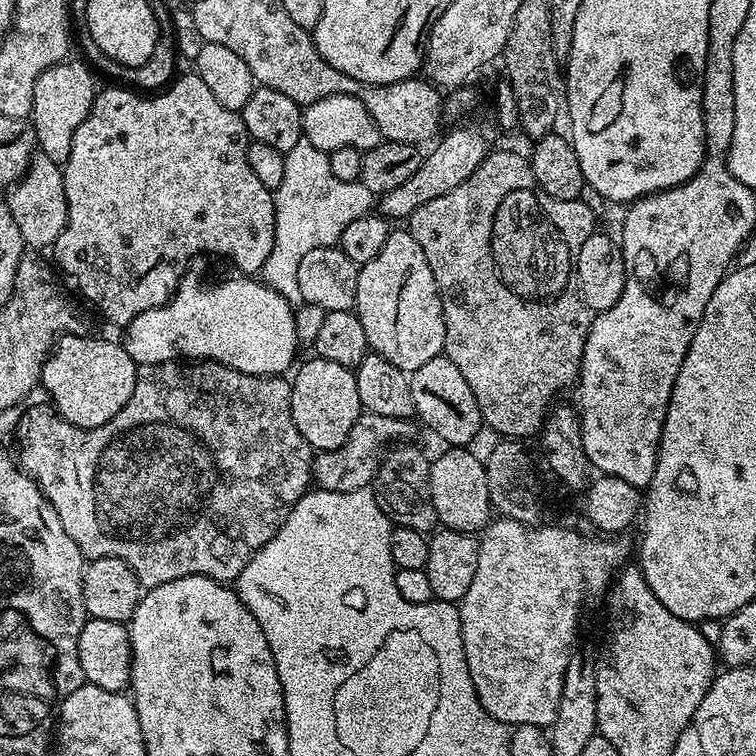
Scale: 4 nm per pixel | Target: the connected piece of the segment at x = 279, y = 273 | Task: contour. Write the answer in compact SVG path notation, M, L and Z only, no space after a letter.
M300 139L289 152L284 153L284 173L282 182L274 190L276 201L276 225L274 226L274 246L270 249L270 258L261 266L258 276L268 287L273 288L282 298L286 298L289 304L296 306L301 303L298 290L298 265L302 258L310 250L318 247L330 247L339 245L342 238L342 230L350 226L357 218L369 215L374 208L374 193L366 190L366 186L359 180L354 182L338 182L334 173L330 170L328 153L318 150L309 140Z

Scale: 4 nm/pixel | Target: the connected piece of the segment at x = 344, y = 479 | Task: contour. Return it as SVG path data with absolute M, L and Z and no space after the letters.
M361 411L346 442L338 450L316 452L314 456L314 484L331 492L353 492L368 488L389 446L413 439L417 425L412 420L382 418L382 414Z

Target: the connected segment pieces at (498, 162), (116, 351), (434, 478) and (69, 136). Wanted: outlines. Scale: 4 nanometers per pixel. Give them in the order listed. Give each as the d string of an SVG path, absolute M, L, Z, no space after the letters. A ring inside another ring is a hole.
M489 151L484 161L466 178L466 182L454 186L447 194L441 194L439 198L433 198L426 202L426 206L418 206L414 214L407 217L406 231L412 235L414 242L422 246L422 254L426 254L426 262L430 262L430 274L434 274L434 282L440 291L440 301L444 311L446 322L446 342L443 355L447 356L458 370L462 370L462 378L470 390L474 390L474 398L480 407L480 418L485 425L488 424L504 438L535 437L544 426L544 418L553 407L555 398L559 392L564 392L568 387L575 385L580 379L580 363L586 346L586 338L590 334L590 326L594 313L586 306L584 299L580 297L580 287L576 277L576 263L578 262L578 250L582 250L582 242L590 238L597 231L597 213L592 212L590 206L579 198L567 198L560 200L559 195L551 196L538 186L538 182L532 173L531 163L524 160L516 152Z
M62 336L56 341L46 362L40 371L40 384L48 392L48 399L53 408L66 421L79 428L97 428L114 418L126 402L130 402L130 394L134 394L136 370L138 365L126 354L123 343L112 340L99 340L96 336Z
M448 446L437 460L428 465L430 494L434 502L436 519L443 527L459 532L483 533L494 516L488 479L484 469L485 461L480 460L468 446Z
M69 58L50 66L34 82L34 102L30 123L36 131L39 151L50 162L63 166L70 158L70 145L74 142L74 130L86 122L92 104L96 100L98 85L92 72L80 60Z

